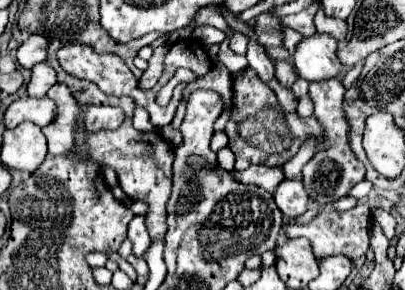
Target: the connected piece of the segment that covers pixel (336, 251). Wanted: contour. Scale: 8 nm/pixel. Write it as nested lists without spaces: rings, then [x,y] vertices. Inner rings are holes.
[[[359,203],[357,207],[349,209],[349,211],[333,211],[331,205],[325,205],[323,211],[319,211],[313,221],[305,223],[305,225],[289,225],[289,219],[283,219],[283,233],[285,237],[307,237],[311,243],[311,249],[315,251],[315,255],[347,255],[351,261],[359,259],[367,253],[369,249],[369,205],[367,203]]]

